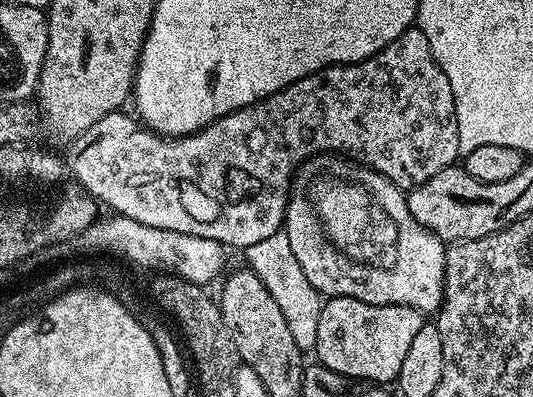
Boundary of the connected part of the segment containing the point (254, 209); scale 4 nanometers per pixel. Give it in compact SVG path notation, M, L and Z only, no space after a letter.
M418 28L402 32L402 36L398 36L398 40L386 44L386 48L382 48L377 54L366 60L351 62L345 66L328 66L302 80L291 82L286 88L266 96L260 102L230 112L226 116L214 120L206 128L193 134L184 134L181 138L165 138L163 134L156 134L138 124L137 119L131 113L129 113L130 115L124 113L123 109L110 112L106 116L102 116L102 120L98 120L98 124L90 124L90 128L86 128L86 132L82 132L77 138L72 139L67 147L69 150L68 154L66 153L66 170L71 177L72 174L76 177L76 182L80 185L77 187L91 195L102 206L103 204L109 206L109 211L113 215L129 217L139 224L150 225L152 228L169 229L170 232L188 233L190 236L216 240L225 248L231 248L231 246L245 248L282 230L284 213L288 207L288 192L292 188L292 176L301 164L308 158L313 158L315 154L335 154L351 158L353 162L358 162L361 166L369 166L374 172L386 176L405 192L426 184L426 180L430 180L430 176L438 176L438 172L453 165L461 157L458 148L458 120L454 112L454 92L450 92L450 80L446 80L446 72L442 72L442 68L438 68L438 64L430 52L430 44L426 44L426 36L422 36L422 32Z

